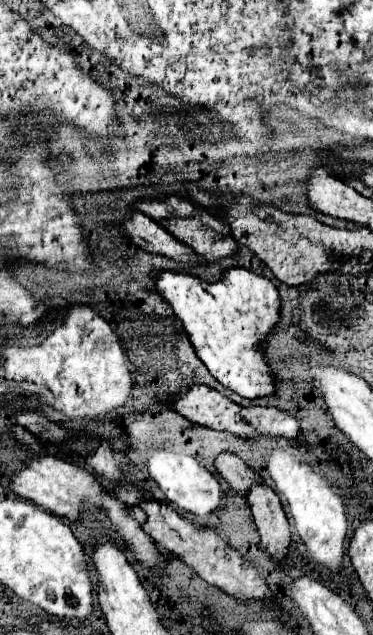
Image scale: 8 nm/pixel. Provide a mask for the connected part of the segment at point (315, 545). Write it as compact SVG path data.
M272 450L268 458L268 474L274 480L278 492L282 492L288 500L290 512L296 522L296 530L302 542L308 548L308 554L322 566L326 566L332 574L342 570L344 540L346 540L346 520L344 520L344 506L330 484L316 474L308 464L300 464L294 456L286 454L284 450Z

